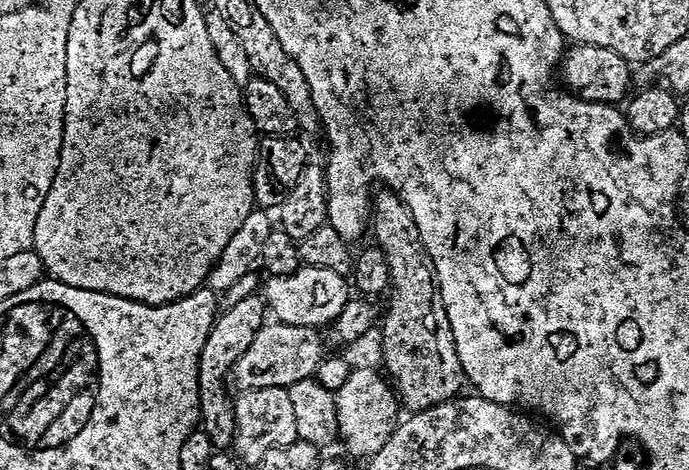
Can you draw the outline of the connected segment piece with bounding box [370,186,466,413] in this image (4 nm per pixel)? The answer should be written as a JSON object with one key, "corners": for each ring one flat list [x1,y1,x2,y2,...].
{"corners":[[387,186,377,187,377,192,375,189,374,195,372,196,372,211,370,213,370,236,374,239,375,247,382,250,382,254,386,258,386,266,390,270,390,278,392,283,390,285,390,306,388,308,388,313,384,316,384,341,381,342,380,348,384,351,384,368,383,371,386,373,387,379,390,381,392,388,398,397,399,403,403,405,409,413,421,412,432,406,438,406,446,402,447,400,455,400,461,395,462,389,460,387,465,387,466,377,464,371,462,370,462,362,458,358,458,350,456,349,456,343,454,342,454,330,450,330,450,322,452,321,450,317,446,314,446,306,442,302,442,294,440,293,440,284,436,281,436,267,434,262,430,258,430,254,426,250,426,246,422,242,422,234,420,233,420,225,414,222,414,214,410,214,410,210,402,202,402,198,398,193,392,191,391,188]]}

